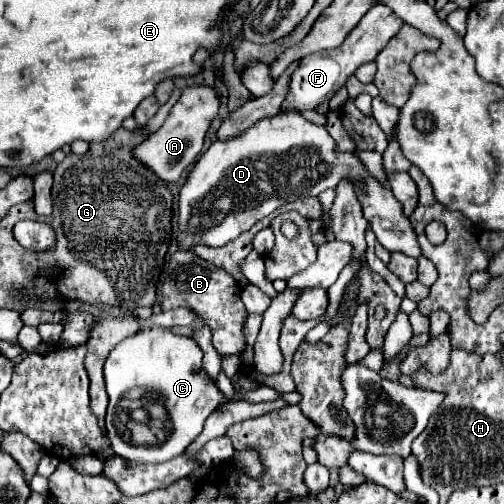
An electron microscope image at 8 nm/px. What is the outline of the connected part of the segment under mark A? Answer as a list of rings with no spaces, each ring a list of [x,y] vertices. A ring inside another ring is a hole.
[[[208,85],[184,87],[178,103],[172,107],[162,127],[134,149],[136,157],[146,167],[150,167],[160,179],[164,179],[168,185],[176,183],[182,171],[190,163],[194,163],[194,159],[200,155],[204,133],[210,127],[210,121],[216,117],[218,107],[220,107],[220,93],[216,87],[208,87]]]

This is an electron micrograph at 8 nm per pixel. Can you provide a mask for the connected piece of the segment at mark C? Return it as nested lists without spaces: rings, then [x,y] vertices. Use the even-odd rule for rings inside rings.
[[[144,327],[136,331],[134,335],[120,341],[108,355],[104,363],[104,377],[106,377],[106,391],[110,397],[108,411],[106,411],[106,431],[108,439],[112,441],[112,451],[120,457],[128,457],[138,463],[164,463],[166,459],[178,457],[186,451],[186,447],[200,435],[206,417],[220,407],[220,403],[226,401],[272,401],[272,399],[286,399],[288,405],[298,405],[302,395],[298,391],[292,391],[288,395],[278,395],[278,391],[272,391],[270,387],[258,387],[254,391],[236,391],[234,397],[226,397],[216,383],[206,375],[202,367],[202,351],[198,343],[192,337],[178,337],[172,333],[170,327]],[[132,387],[142,389],[154,389],[162,405],[166,407],[174,431],[172,435],[160,443],[160,445],[136,445],[132,443],[132,433],[128,433],[128,423],[122,423],[122,417],[118,417],[118,401],[128,393]]]

